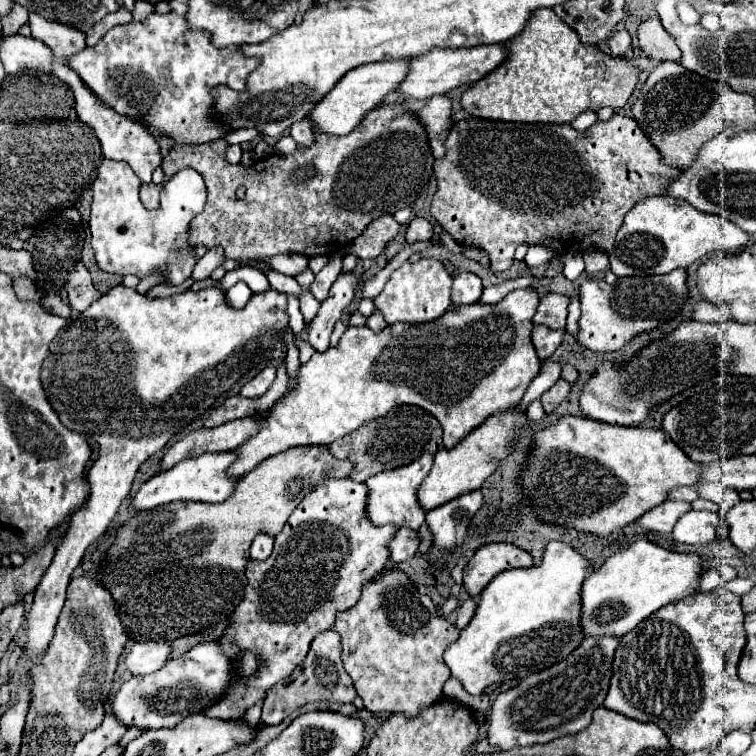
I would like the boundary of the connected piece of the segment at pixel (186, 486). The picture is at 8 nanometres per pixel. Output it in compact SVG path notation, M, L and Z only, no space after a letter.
M207 452L205 456L195 456L189 460L181 460L169 470L163 470L155 474L151 480L147 480L137 496L133 498L133 506L139 510L149 510L167 502L175 500L195 500L195 502L223 502L235 492L235 484L239 482L239 476L227 476L227 468L235 462L237 452Z

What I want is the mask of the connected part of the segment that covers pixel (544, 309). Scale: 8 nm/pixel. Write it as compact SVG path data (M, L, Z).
M547 294L545 298L541 298L541 304L533 316L533 322L545 324L549 328L565 328L569 300L571 298L565 294Z

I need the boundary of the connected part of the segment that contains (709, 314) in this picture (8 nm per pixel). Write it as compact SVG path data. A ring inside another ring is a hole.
M699 302L695 306L695 312L693 312L693 318L695 320L701 320L701 322L727 322L727 320L733 320L731 316L731 310L725 306L715 306L711 302Z

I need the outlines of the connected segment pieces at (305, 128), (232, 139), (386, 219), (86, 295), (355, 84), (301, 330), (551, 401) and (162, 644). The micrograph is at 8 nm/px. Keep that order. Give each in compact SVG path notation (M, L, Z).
M299 120L297 124L291 126L293 130L293 140L299 144L299 146L309 146L313 144L313 132L311 132L311 124L307 120Z
M241 128L241 130L231 132L225 138L229 140L229 144L243 144L243 142L249 142L249 140L253 140L257 136L259 136L259 130L257 128Z
M391 214L381 216L379 220L373 220L367 226L363 236L353 240L347 252L355 254L361 260L375 260L385 250L387 242L391 242L399 232L401 232L401 224Z
M77 262L75 270L69 272L65 292L69 294L69 302L71 302L71 308L73 308L75 312L87 310L87 308L91 306L91 302L101 296L101 294L95 290L93 282L91 282L89 270L87 270L81 262Z
M397 58L397 60L387 60L387 62L373 62L373 64L365 64L355 68L355 72L347 72L347 76L343 76L343 80L339 80L339 84L335 84L335 88L325 96L323 102L319 102L311 114L309 114L309 122L317 124L319 132L327 132L327 134L349 134L363 118L369 110L377 108L383 98L393 92L409 74L409 62L411 58Z
M289 296L289 326L293 330L293 336L303 336L305 334L305 320L303 314L299 312L299 298L297 296Z
M561 378L555 386L551 386L551 388L541 396L541 404L543 404L545 412L551 414L569 392L571 392L571 384L567 384L563 378Z
M147 640L147 642L137 642L131 646L125 664L127 670L137 676L137 674L153 674L157 672L165 660L169 660L173 648L169 640Z

